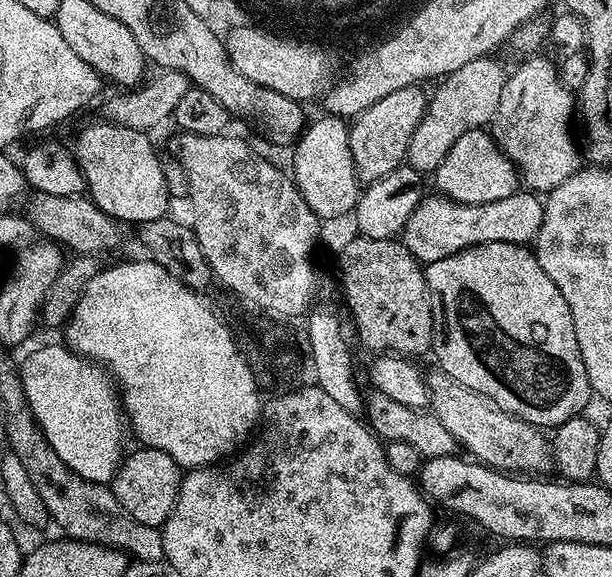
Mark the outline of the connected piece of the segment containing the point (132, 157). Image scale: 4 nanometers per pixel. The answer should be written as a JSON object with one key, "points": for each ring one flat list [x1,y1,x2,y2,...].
{"points":[[106,118,98,119,85,125,73,143,75,159,83,171,83,182,91,201,105,215,127,226,166,217,169,197,163,160,155,153,150,135]]}

